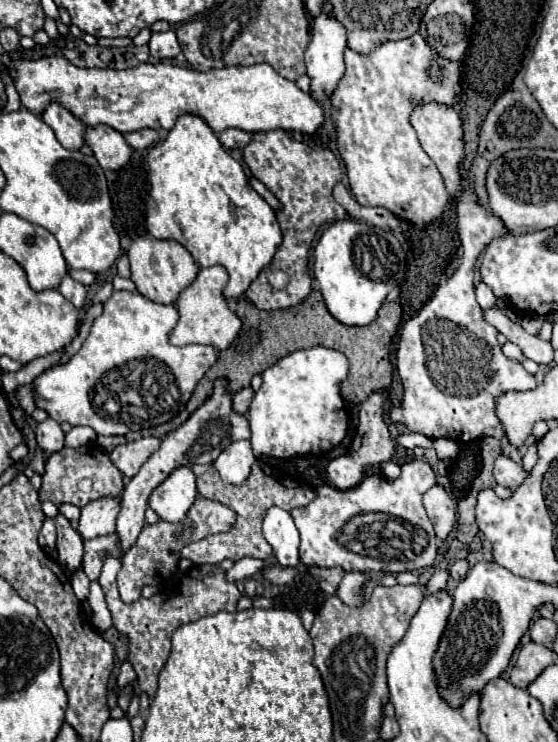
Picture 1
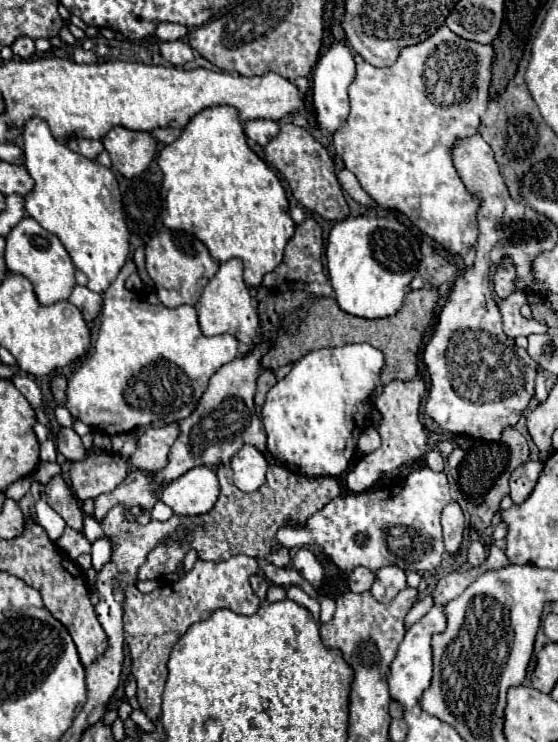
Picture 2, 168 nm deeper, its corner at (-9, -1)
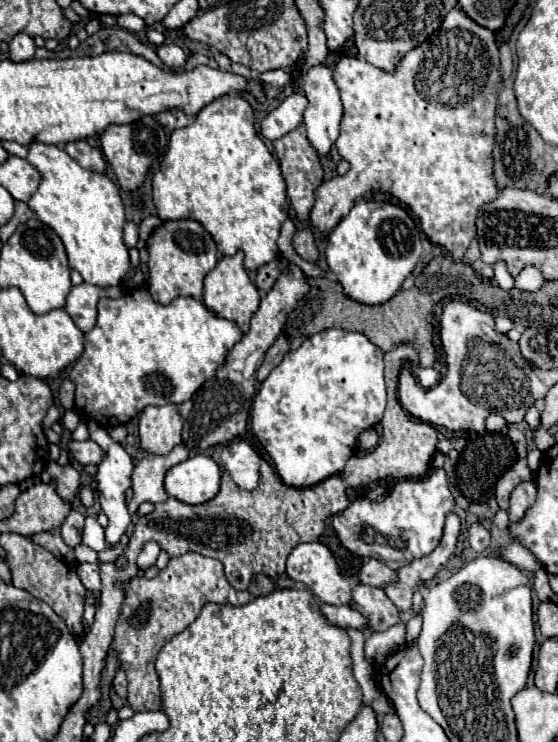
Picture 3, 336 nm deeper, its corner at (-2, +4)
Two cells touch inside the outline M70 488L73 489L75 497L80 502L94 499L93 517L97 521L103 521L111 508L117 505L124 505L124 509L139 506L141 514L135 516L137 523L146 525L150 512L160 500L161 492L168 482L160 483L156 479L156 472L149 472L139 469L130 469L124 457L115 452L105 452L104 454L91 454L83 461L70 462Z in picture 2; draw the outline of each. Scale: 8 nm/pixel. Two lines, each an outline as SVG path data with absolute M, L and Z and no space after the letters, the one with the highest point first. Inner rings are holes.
M115 452L91 454L89 457L85 457L83 461L70 462L70 464L70 488L73 489L75 497L80 502L95 499L100 494L110 492L125 480L126 474L130 470L130 464L124 457L115 454Z
M131 468L119 486L94 499L92 516L97 521L103 521L109 510L117 505L124 505L127 511L139 506L141 514L139 517L135 516L134 520L146 525L150 512L160 500L161 492L167 484L167 481L160 483L156 479L156 472Z

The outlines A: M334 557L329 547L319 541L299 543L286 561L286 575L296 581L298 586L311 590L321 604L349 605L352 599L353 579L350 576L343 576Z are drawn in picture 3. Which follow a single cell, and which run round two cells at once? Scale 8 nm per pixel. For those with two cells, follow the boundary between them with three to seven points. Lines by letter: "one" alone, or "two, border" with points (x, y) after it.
A: one

